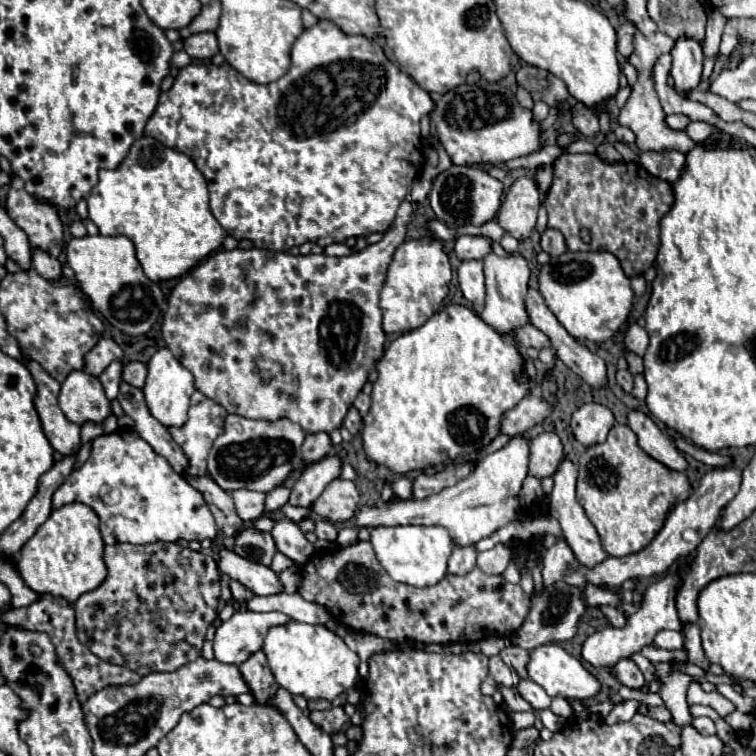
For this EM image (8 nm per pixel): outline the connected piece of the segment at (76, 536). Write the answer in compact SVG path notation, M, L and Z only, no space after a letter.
M81 502L65 504L53 510L47 522L21 548L17 570L31 590L75 602L81 594L95 590L105 580L107 566L103 562L103 548L105 542L99 532L97 514Z

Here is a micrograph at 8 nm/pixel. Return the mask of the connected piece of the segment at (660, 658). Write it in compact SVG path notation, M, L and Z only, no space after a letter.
M647 646L647 648L643 648L641 654L643 654L645 658L649 658L653 664L659 664L659 662L673 662L673 660L689 662L685 650L661 650L661 648L655 648L655 646Z

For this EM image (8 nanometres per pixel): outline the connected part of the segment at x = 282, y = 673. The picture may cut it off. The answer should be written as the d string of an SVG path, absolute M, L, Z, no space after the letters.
M289 620L287 624L273 626L269 628L269 634L263 642L263 652L277 684L289 690L291 694L301 694L305 698L333 700L341 692L353 688L359 678L359 656L349 650L347 644L335 632L321 624Z

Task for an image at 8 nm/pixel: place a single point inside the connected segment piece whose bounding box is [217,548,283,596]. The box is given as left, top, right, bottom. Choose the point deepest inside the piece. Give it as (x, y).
(261, 580)

